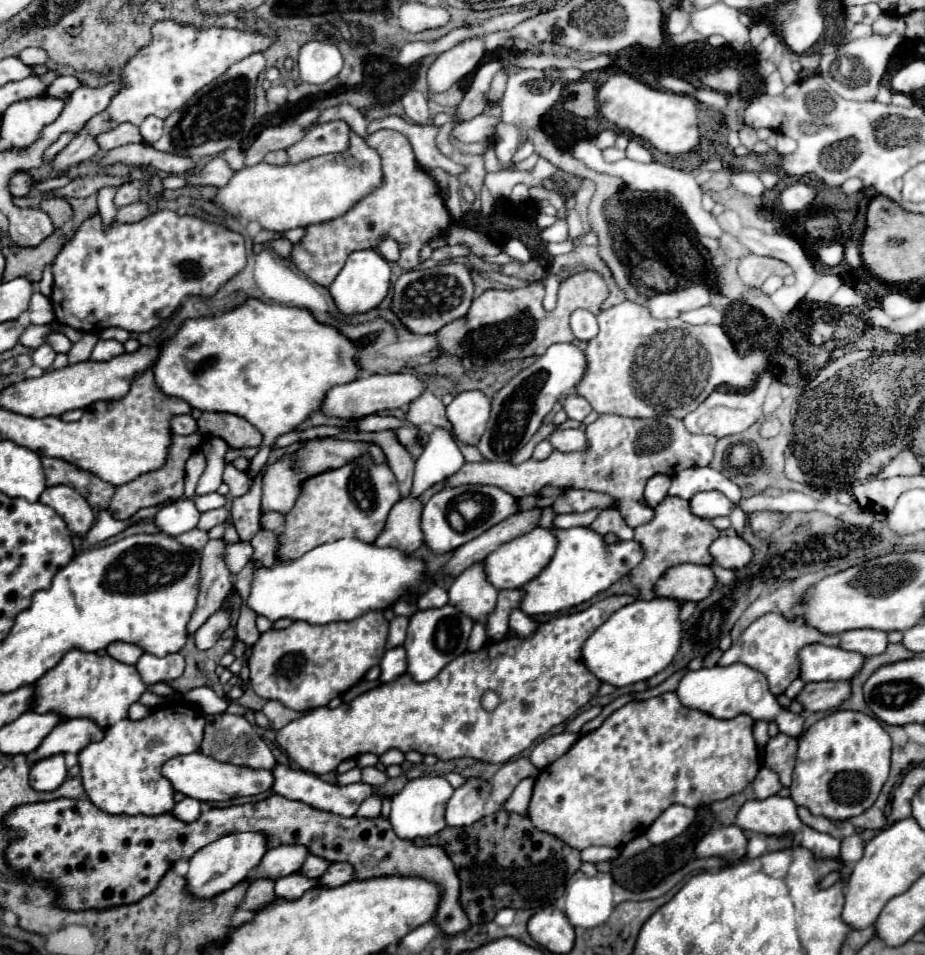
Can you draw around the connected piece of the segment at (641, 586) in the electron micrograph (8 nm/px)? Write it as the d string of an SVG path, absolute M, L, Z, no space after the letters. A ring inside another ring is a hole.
M668 497L654 509L654 519L646 525L638 525L634 529L634 539L644 547L644 559L630 571L632 585L640 591L642 599L654 599L652 587L660 579L660 575L678 563L712 563L714 559L708 553L708 547L714 539L718 539L720 531L702 517L692 515L690 503L682 497Z

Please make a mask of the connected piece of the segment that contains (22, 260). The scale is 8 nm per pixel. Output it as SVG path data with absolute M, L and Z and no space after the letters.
M56 229L50 237L46 237L38 247L18 247L18 245L4 245L2 253L6 257L6 271L4 281L12 281L16 277L26 277L32 283L42 279L42 271L46 265L54 261L62 245L68 241L62 229Z

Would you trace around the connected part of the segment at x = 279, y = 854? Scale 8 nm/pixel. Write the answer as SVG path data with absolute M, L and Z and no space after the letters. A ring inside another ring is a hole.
M280 845L280 847L270 849L264 855L260 869L266 871L270 879L280 879L280 877L298 873L306 857L308 853L306 849L302 849L302 845Z

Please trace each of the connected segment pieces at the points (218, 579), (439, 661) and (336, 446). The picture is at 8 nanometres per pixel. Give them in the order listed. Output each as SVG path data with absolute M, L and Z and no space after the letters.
M210 539L202 549L202 583L198 593L198 603L188 623L188 631L194 633L214 611L220 609L224 597L232 589L234 577L224 561L226 543L222 539Z
M450 603L438 609L416 611L410 619L406 641L404 641L404 649L408 653L408 673L416 681L430 681L432 677L436 677L452 659L456 659L466 651L472 625L474 621Z
M330 437L308 441L300 451L282 457L280 461L276 461L274 465L270 465L264 471L264 477L262 477L262 511L280 511L280 513L290 511L294 507L294 501L300 493L300 485L304 479L308 479L316 473L322 473L326 469L342 467L342 465L354 461L356 457L360 457L362 453L368 453L368 451L376 463L384 463L382 449L378 445L372 445L366 441L336 441Z

